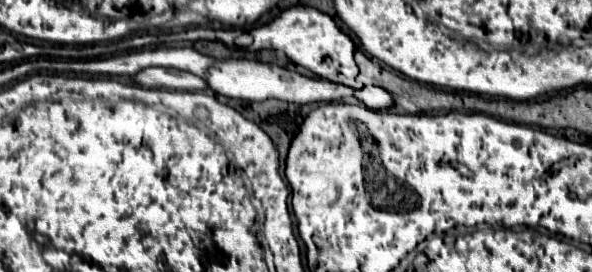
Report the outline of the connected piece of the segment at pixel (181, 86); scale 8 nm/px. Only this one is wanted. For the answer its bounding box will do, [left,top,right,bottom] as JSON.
[135,67,207,91]

